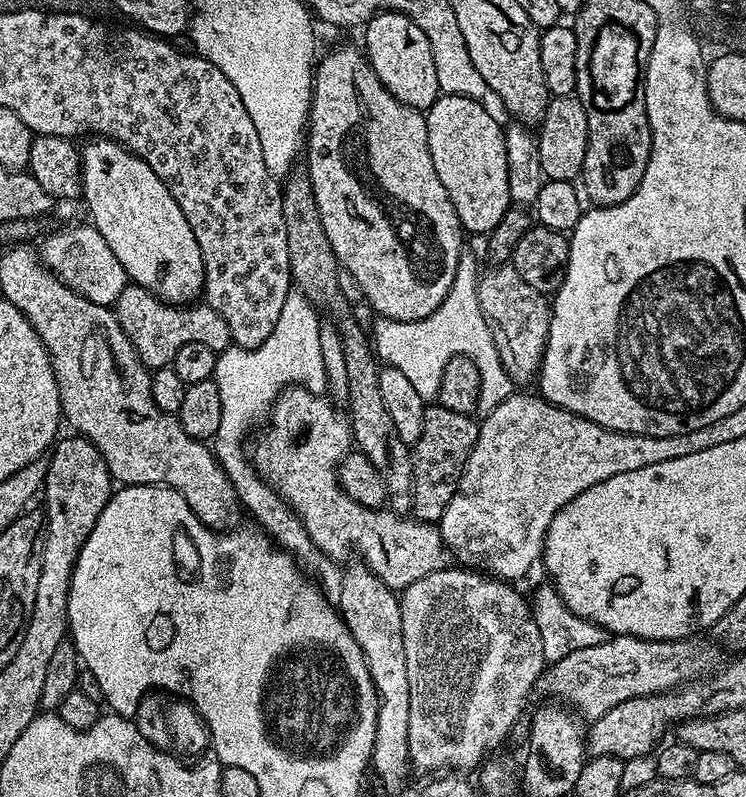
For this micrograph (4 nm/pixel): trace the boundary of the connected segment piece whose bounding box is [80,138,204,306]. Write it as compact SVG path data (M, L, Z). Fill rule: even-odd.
M92 138L88 145L83 145L80 161L83 164L82 180L84 191L82 200L88 203L88 212L92 227L106 238L106 246L114 250L114 258L122 262L129 281L152 292L159 300L167 304L187 305L195 301L204 290L204 267L202 266L202 250L198 250L198 238L194 238L194 230L190 230L190 222L186 222L186 214L182 214L182 206L174 202L174 194L150 170L150 166L142 158L138 158L128 148L124 148L117 140Z

